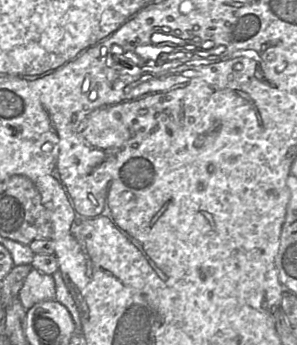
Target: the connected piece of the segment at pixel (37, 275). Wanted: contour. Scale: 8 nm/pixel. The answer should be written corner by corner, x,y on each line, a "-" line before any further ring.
32,268
19,291
19,300
26,311
37,303
55,300
55,283
52,275

